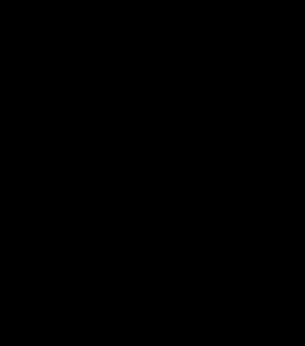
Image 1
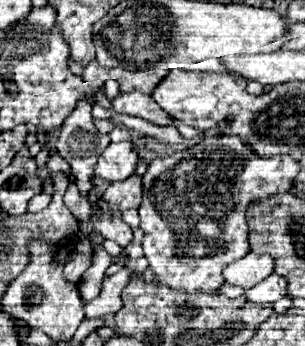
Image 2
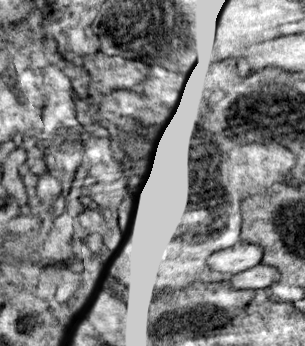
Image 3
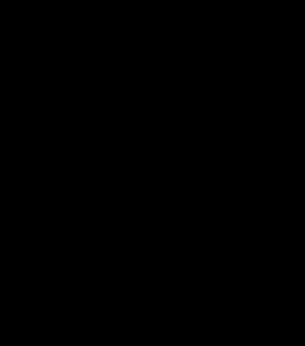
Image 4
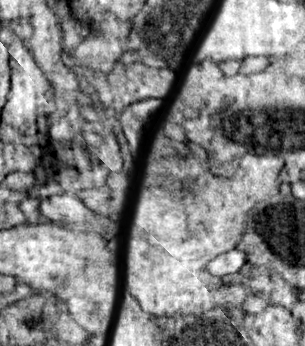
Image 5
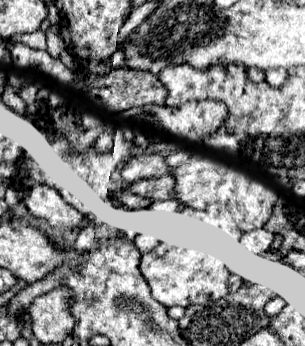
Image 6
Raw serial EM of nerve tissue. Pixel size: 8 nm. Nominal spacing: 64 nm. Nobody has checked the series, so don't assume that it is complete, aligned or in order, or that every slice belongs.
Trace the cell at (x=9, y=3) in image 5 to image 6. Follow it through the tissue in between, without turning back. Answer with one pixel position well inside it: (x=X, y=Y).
(x=16, y=10)

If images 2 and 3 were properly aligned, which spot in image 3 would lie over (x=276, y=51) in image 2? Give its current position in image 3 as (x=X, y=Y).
(x=257, y=38)

